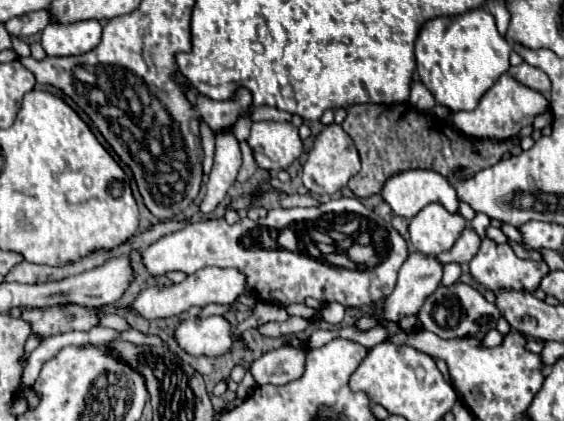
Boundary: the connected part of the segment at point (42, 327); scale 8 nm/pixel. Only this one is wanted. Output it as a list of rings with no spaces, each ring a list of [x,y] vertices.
[[[51,305],[21,311],[21,319],[31,325],[31,333],[41,339],[69,331],[89,331],[99,325],[99,317],[99,309],[81,305]]]

